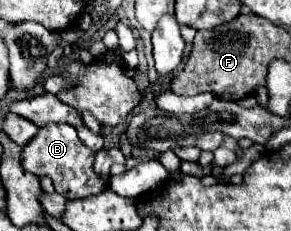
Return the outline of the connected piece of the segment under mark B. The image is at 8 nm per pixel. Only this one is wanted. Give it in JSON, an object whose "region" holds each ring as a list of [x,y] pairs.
{"region":[[[51,123],[49,127],[41,127],[37,135],[23,147],[21,153],[23,169],[37,177],[41,175],[51,177],[55,191],[61,193],[65,199],[85,199],[105,191],[107,183],[93,171],[93,161],[95,153],[89,151],[89,147],[85,147],[79,141],[77,131],[61,123]]]}

